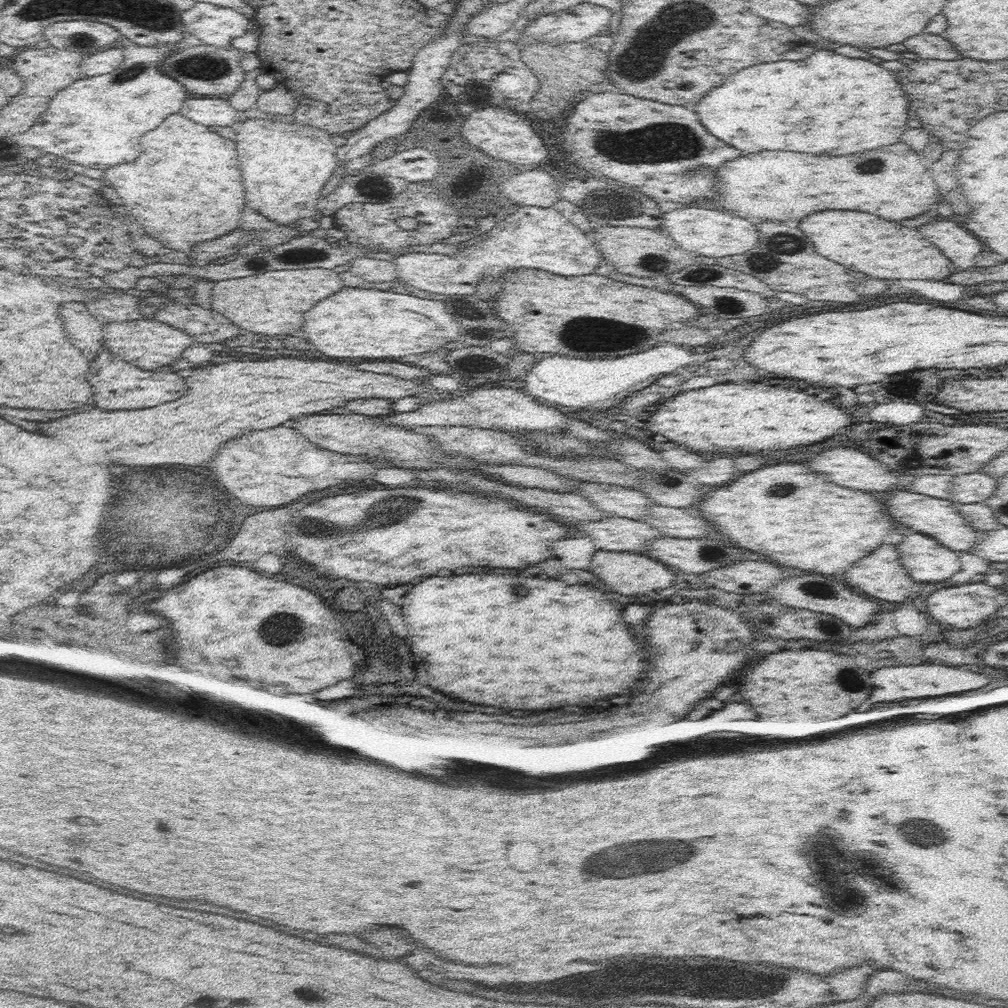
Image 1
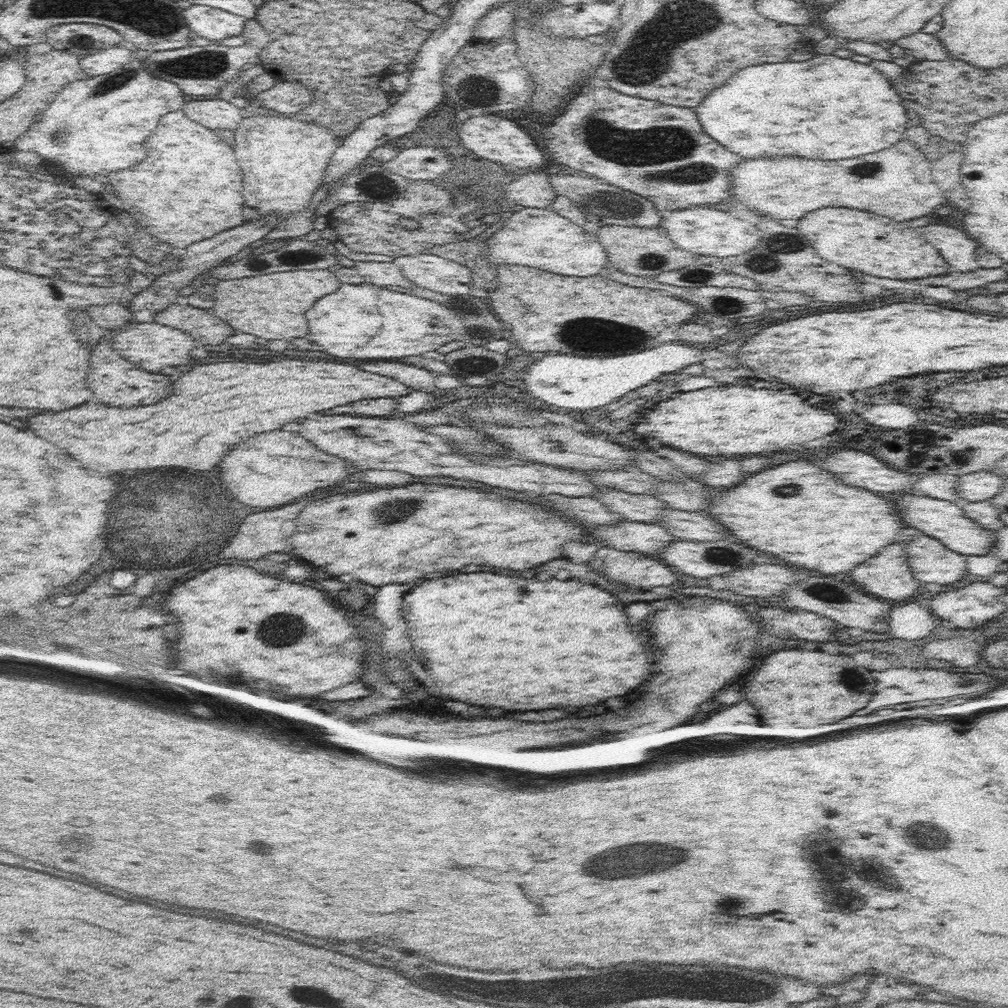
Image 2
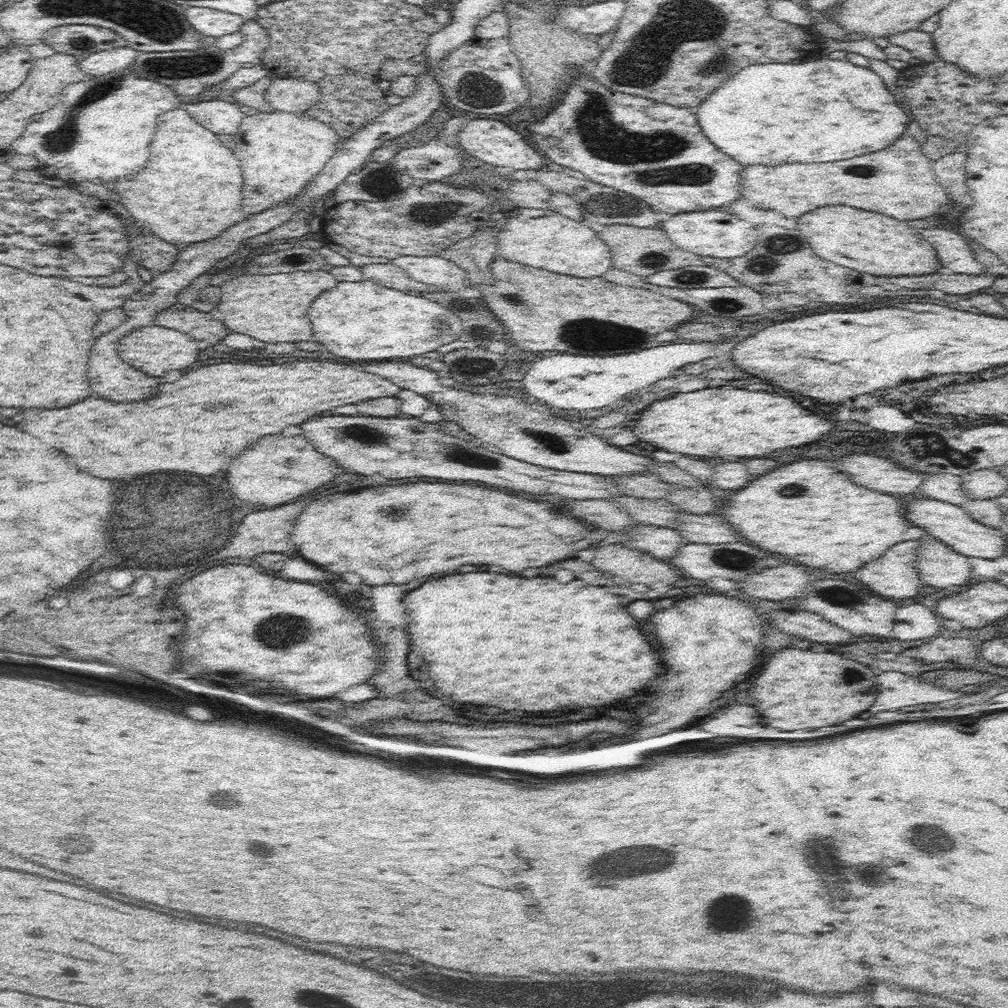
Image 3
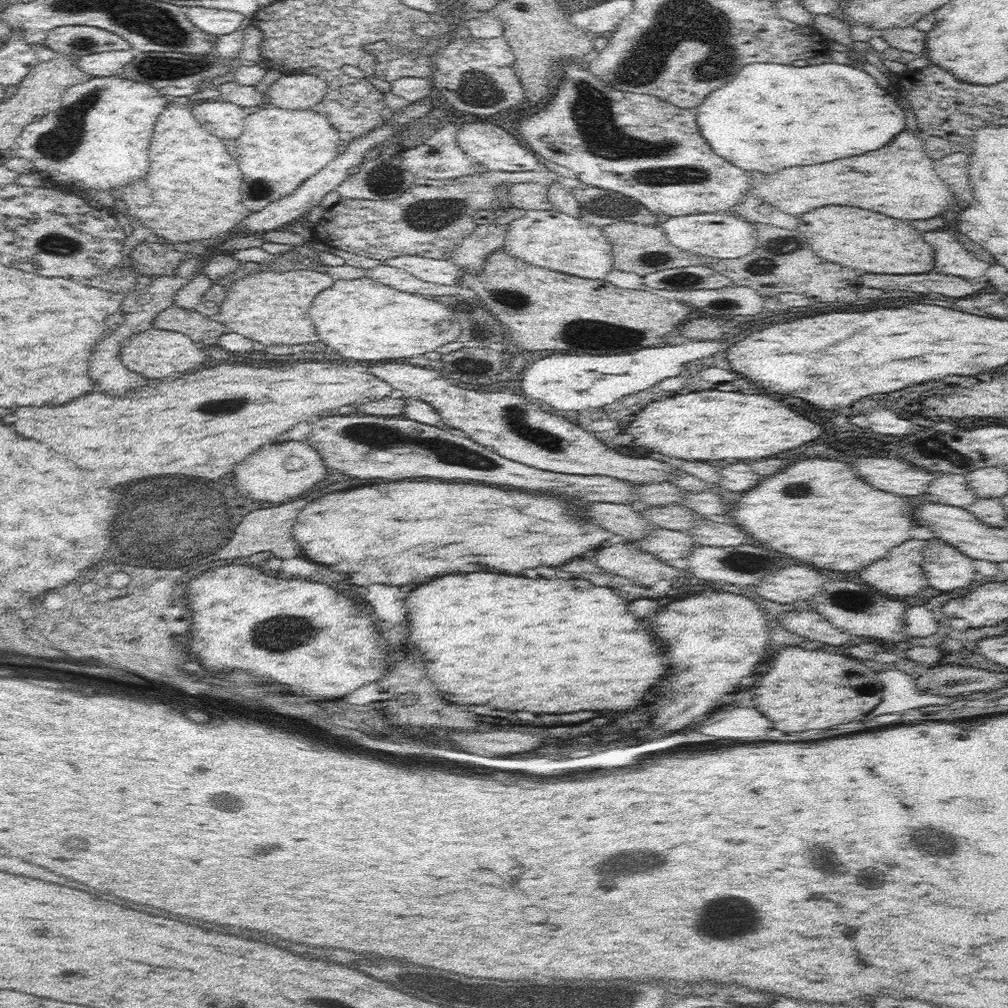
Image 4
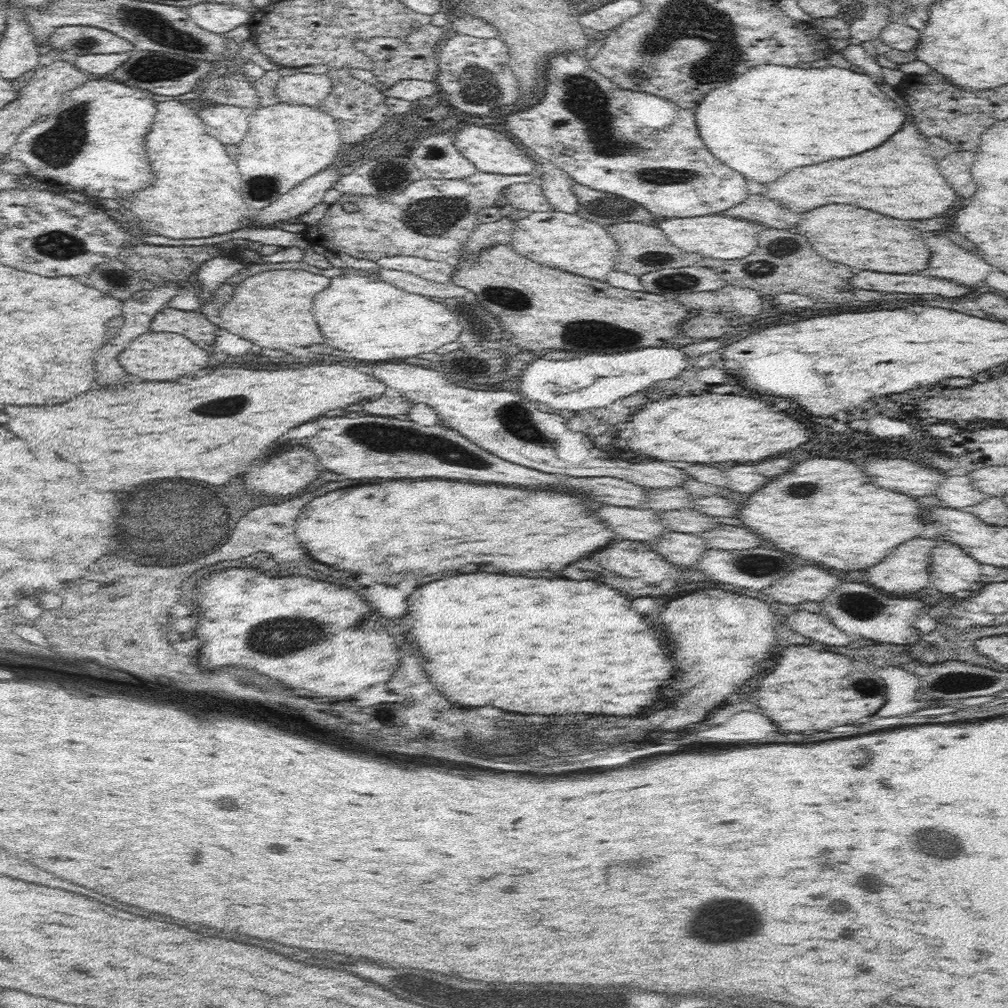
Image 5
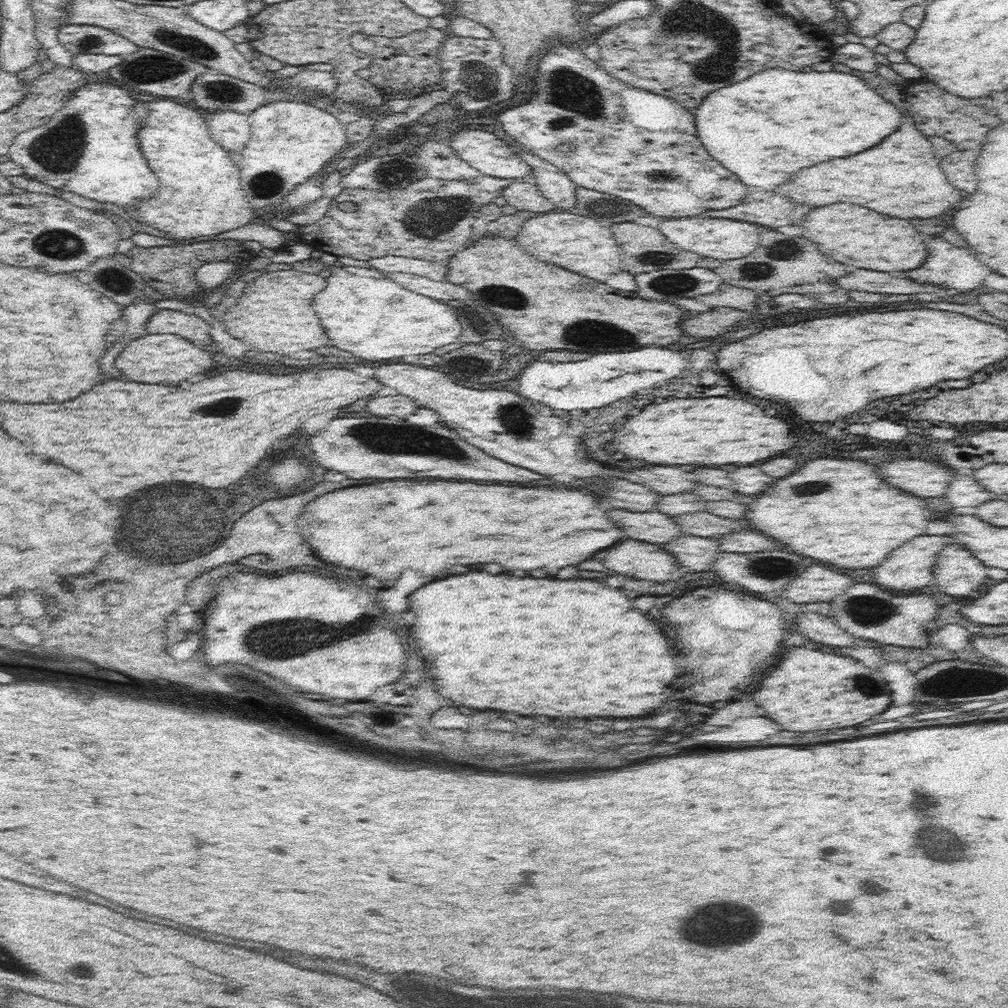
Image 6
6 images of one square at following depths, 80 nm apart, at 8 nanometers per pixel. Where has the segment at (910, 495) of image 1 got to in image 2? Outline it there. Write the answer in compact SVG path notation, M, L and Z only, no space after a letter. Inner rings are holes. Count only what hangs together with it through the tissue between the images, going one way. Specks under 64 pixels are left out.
M904 494L896 502L896 512L900 514L900 518L904 520L906 526L917 528L920 532L941 540L942 544L950 550L966 557L972 555L982 556L982 554L990 553L990 548L992 548L995 541L996 531L986 529L974 522L963 513L963 507L947 500Z

